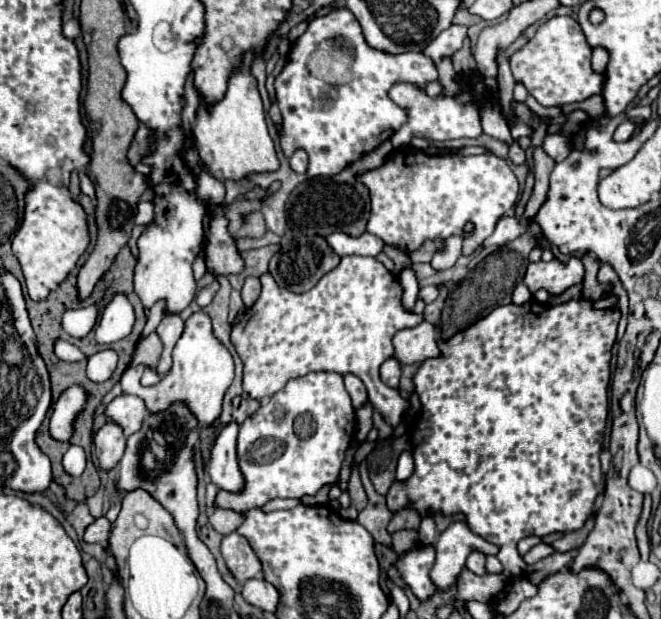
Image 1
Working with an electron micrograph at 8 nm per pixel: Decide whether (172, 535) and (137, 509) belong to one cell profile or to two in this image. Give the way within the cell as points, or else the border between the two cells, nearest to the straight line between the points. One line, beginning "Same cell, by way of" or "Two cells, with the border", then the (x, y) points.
Same cell, by way of (161, 516)

